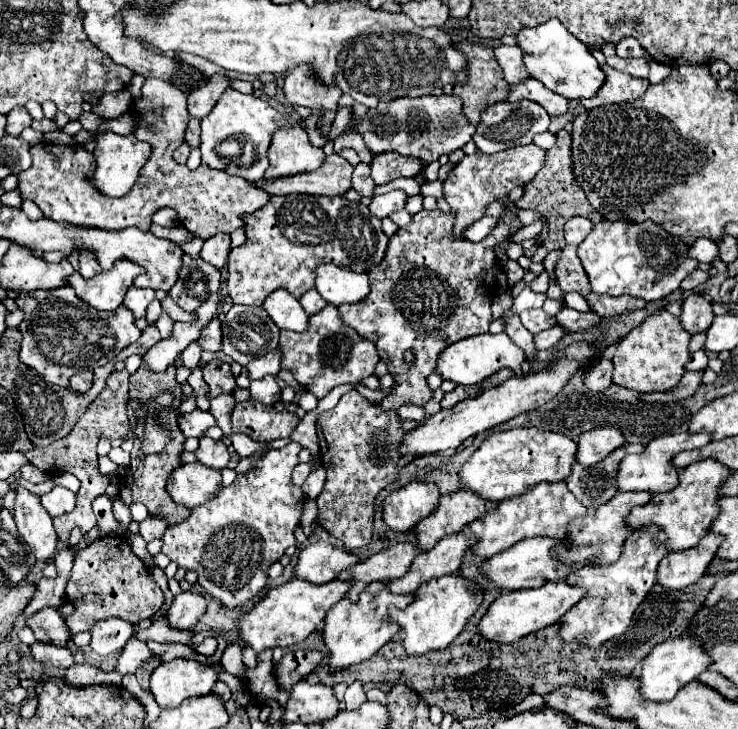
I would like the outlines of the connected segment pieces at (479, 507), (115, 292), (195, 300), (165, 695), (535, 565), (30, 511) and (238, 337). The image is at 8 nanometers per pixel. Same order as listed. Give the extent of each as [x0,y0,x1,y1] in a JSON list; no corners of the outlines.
[[416,490,498,550],[70,260,144,310],[170,254,220,312],[150,660,218,708],[480,538,586,590],[14,488,58,562],[222,304,280,366]]

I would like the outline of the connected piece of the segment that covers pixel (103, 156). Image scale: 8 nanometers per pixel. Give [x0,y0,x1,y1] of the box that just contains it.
[92,132,152,196]

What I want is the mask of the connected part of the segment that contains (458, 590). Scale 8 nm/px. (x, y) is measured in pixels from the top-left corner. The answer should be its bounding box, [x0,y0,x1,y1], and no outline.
[390,574,482,656]

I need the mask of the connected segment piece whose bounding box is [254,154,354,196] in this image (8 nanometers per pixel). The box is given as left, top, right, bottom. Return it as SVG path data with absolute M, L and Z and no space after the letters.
M332 154L332 156L326 156L324 164L316 172L308 172L304 176L288 176L288 180L272 180L272 184L264 184L262 180L258 180L254 184L260 186L270 196L274 196L274 194L292 194L292 192L312 194L312 196L342 196L350 188L352 170L354 170L354 166L348 164L340 154Z

